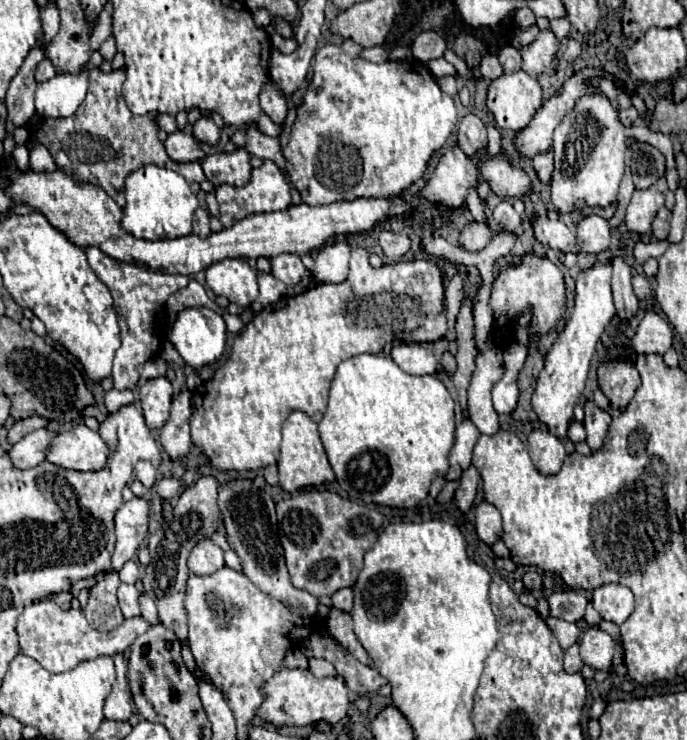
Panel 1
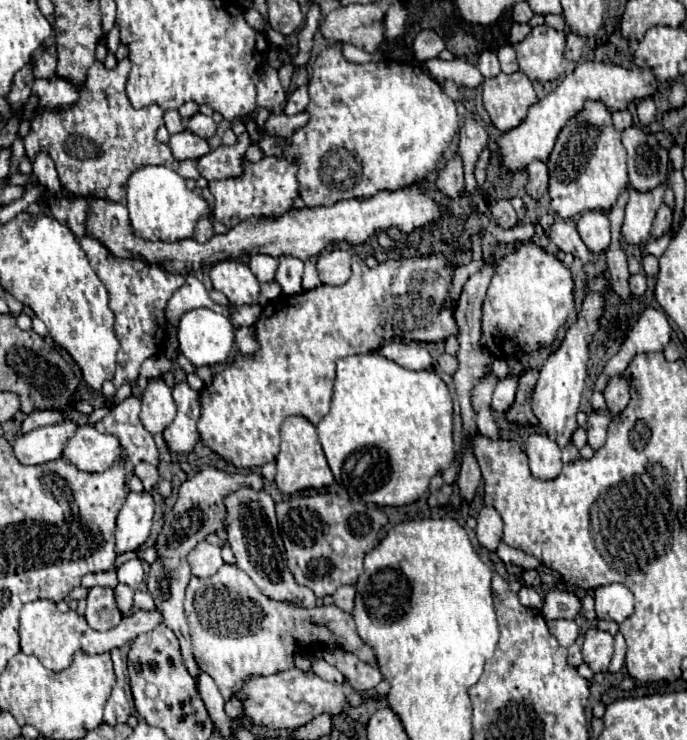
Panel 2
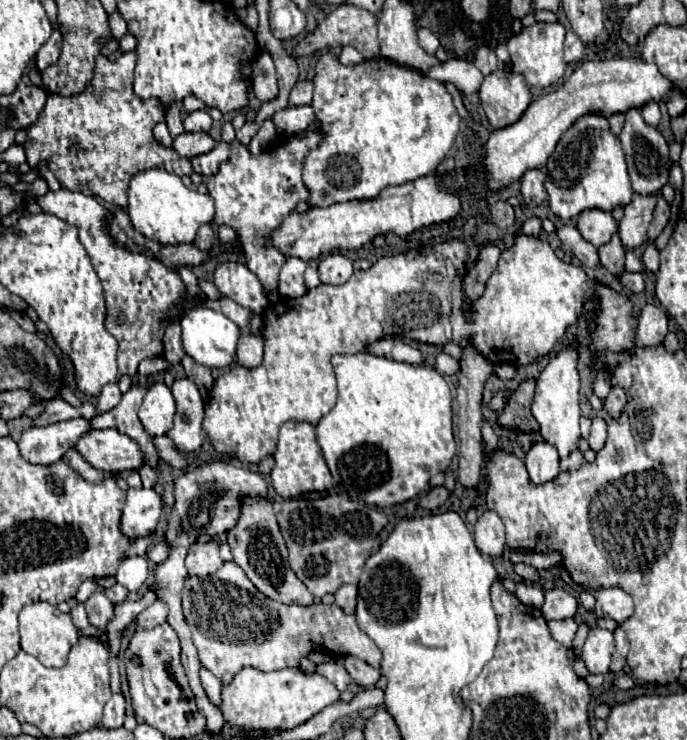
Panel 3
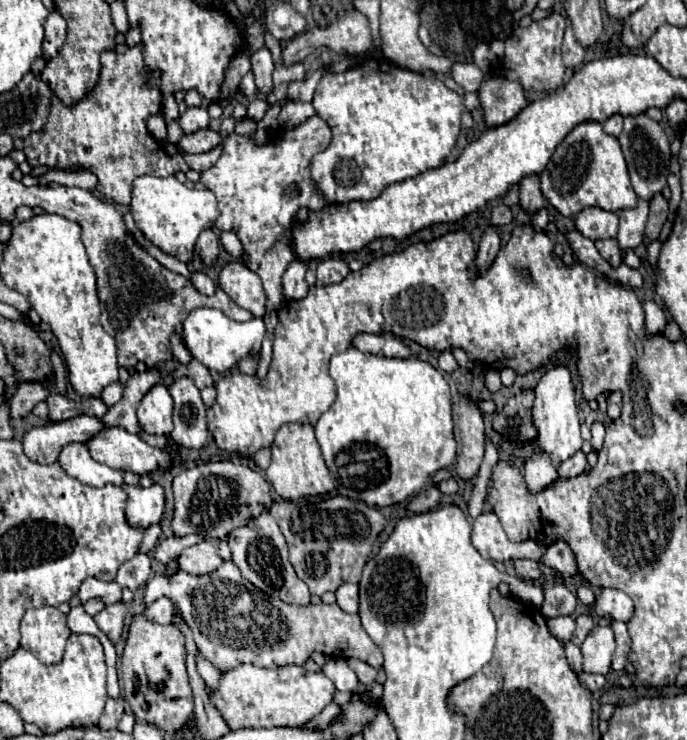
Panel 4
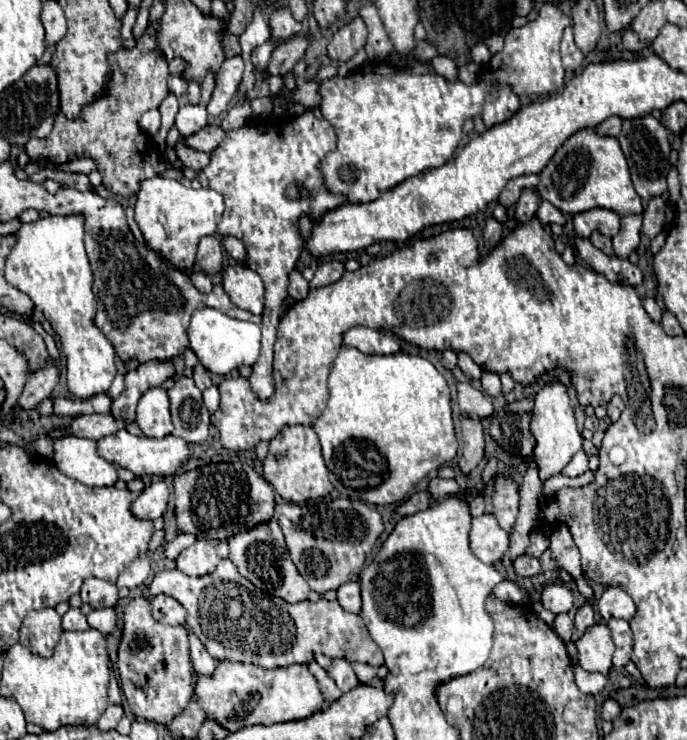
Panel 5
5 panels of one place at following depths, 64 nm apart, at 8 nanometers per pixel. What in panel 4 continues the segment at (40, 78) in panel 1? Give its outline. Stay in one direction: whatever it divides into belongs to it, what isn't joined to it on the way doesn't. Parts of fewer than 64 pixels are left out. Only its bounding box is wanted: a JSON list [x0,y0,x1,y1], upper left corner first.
[42,8,66,60]

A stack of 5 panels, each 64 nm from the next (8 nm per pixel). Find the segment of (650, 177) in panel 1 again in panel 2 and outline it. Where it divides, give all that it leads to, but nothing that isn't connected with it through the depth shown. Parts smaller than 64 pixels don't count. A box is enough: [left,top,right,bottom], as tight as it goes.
[622,104,668,192]

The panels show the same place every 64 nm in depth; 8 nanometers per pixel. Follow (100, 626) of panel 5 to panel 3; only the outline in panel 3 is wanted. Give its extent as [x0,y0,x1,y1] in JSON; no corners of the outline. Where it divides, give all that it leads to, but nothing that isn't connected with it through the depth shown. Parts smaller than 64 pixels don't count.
[106,586,152,656]

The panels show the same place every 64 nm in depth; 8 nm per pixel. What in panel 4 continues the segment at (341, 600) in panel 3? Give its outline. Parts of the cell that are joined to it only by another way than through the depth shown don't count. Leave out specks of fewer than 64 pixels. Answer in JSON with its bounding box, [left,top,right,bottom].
[336,584,358,614]

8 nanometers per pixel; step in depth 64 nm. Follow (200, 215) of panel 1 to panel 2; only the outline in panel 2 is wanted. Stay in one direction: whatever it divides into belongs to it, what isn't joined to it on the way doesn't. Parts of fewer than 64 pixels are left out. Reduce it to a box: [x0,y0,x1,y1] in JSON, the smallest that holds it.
[194,218,214,244]

